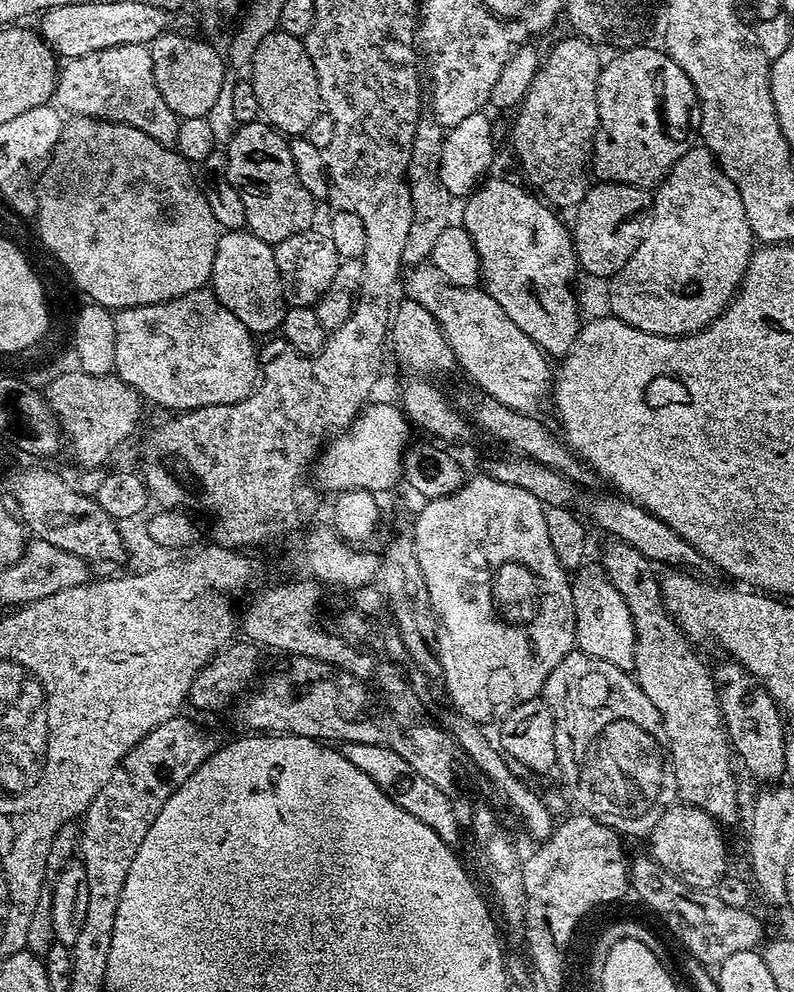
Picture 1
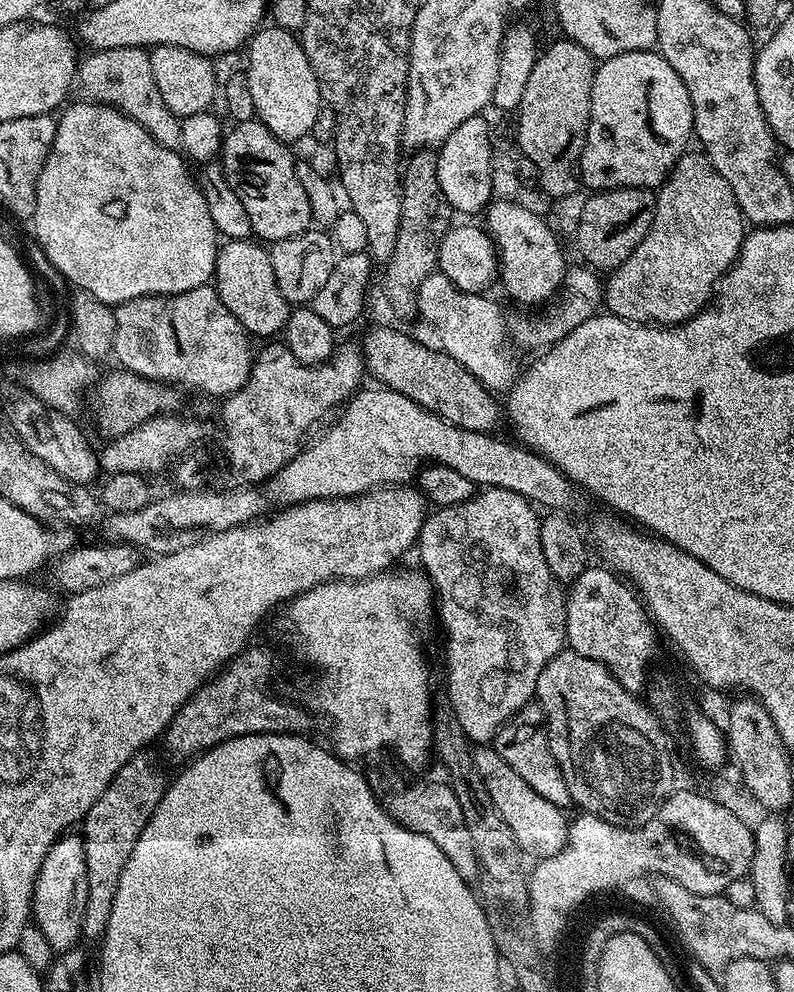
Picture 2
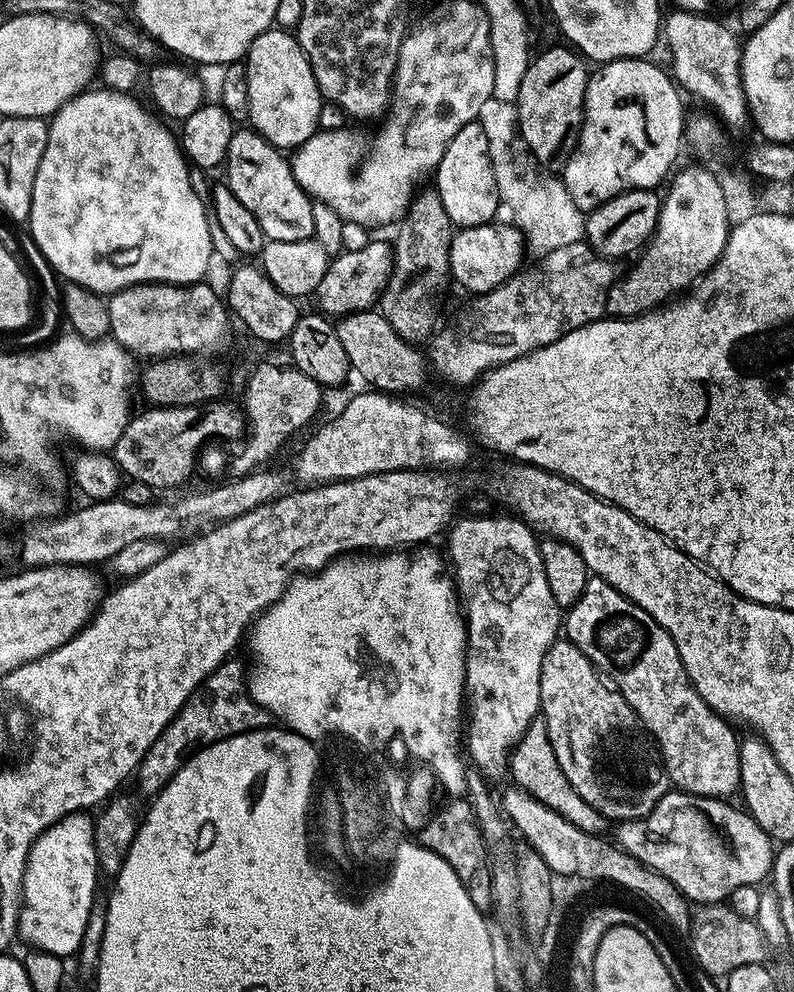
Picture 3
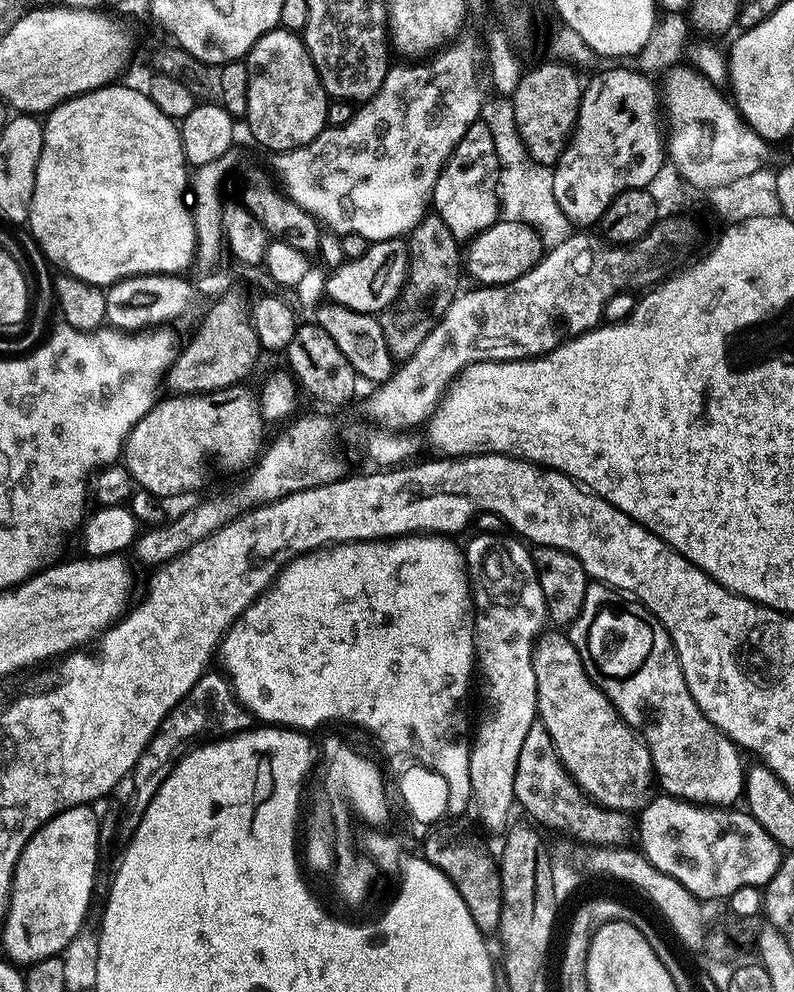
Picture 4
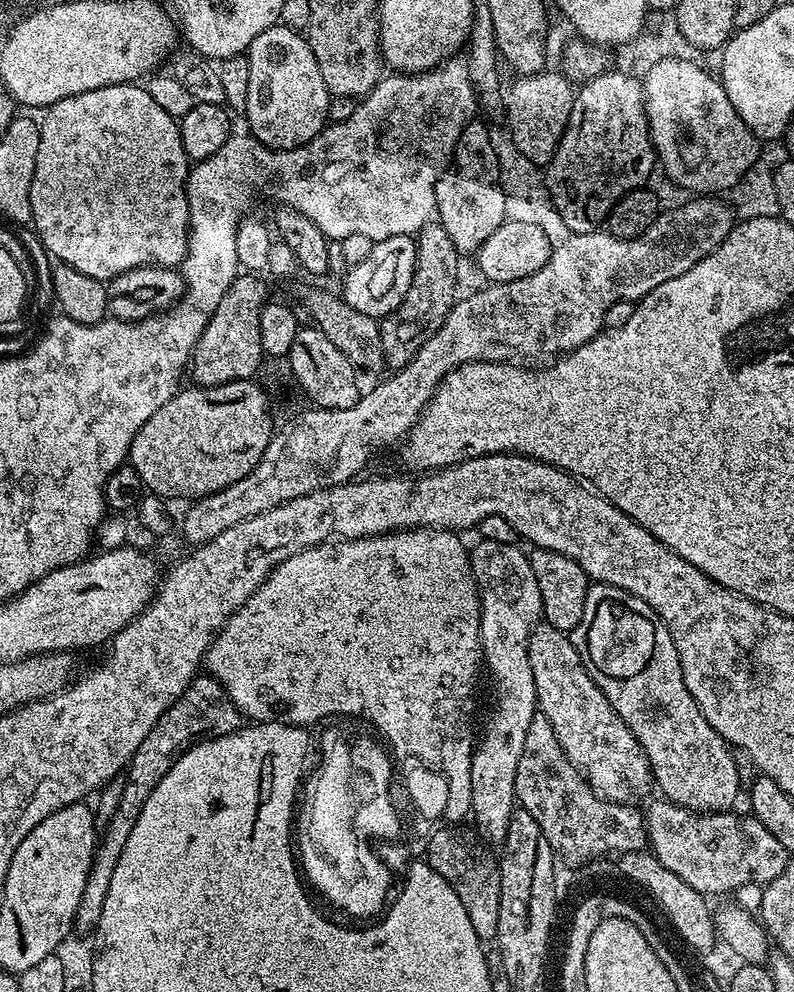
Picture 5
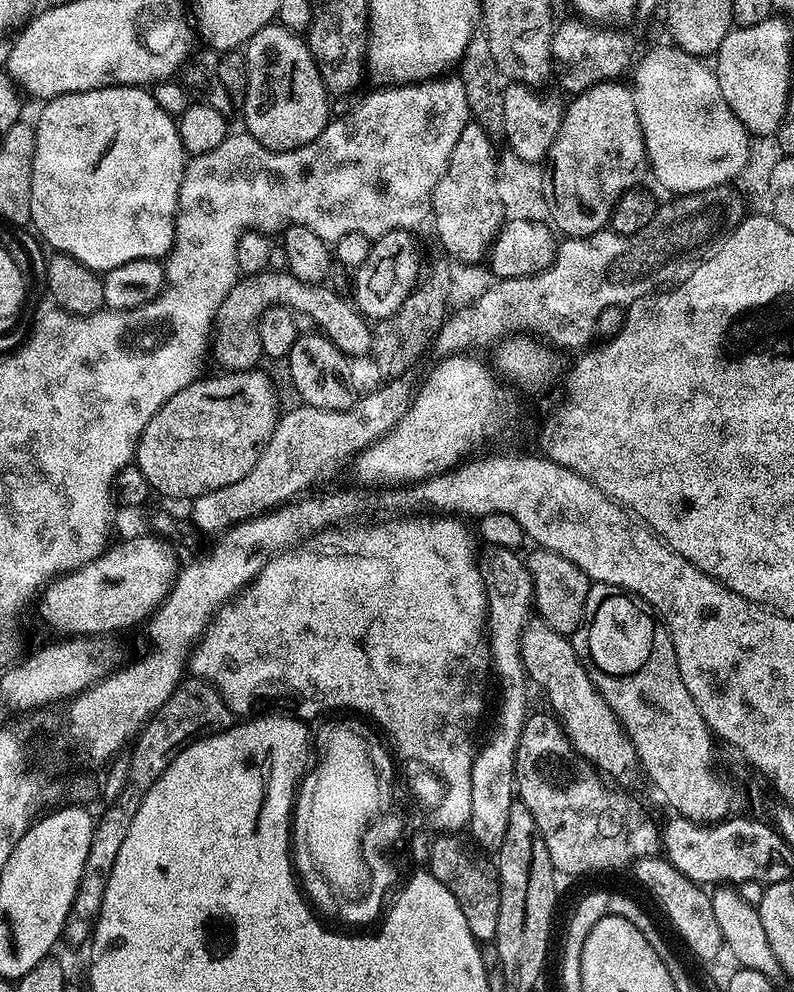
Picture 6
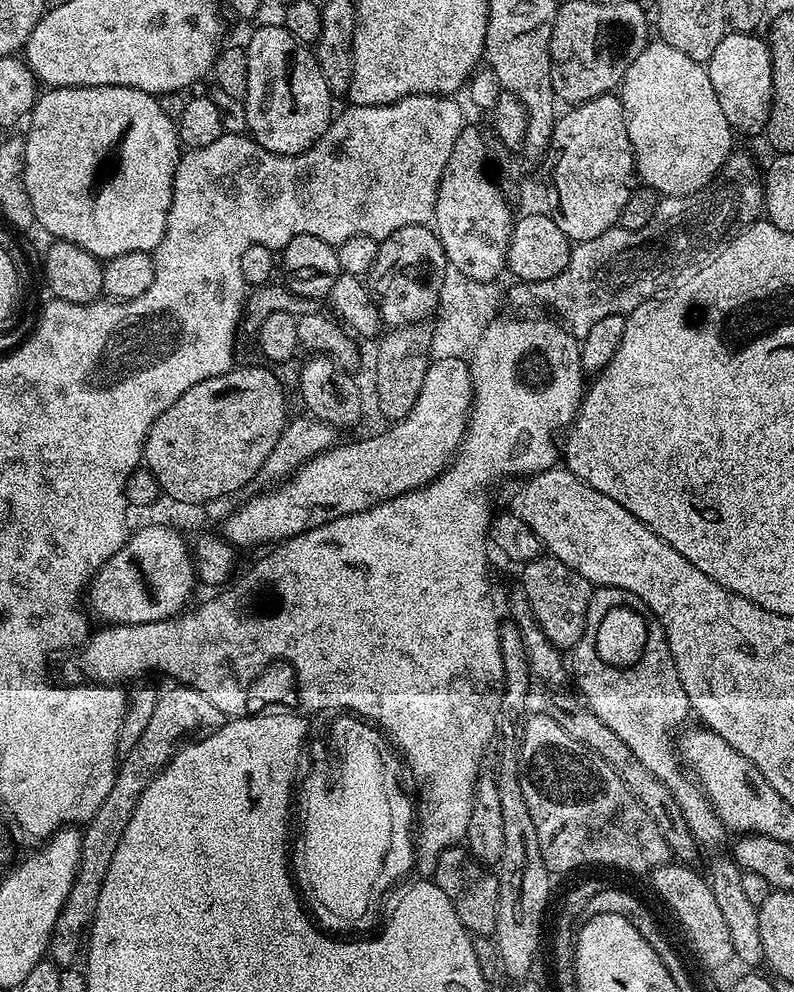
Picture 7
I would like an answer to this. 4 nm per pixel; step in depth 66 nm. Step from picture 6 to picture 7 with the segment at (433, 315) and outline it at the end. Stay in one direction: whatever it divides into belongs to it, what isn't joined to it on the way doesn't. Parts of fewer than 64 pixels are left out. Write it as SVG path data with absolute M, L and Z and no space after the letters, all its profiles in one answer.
M427 323L392 326L379 337L376 348L376 404L388 422L404 420L422 390L422 378L432 354L432 329Z

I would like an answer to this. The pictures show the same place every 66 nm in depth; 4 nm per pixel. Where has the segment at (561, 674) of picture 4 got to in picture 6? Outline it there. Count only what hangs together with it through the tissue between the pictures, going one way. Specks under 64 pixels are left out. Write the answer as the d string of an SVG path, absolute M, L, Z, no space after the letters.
M539 614L529 615L528 621L522 626L520 657L527 679L544 687L544 692L552 703L551 711L568 741L581 756L609 777L620 776L632 767L637 767L634 746L621 728L619 718L612 713L610 706L586 674L569 637L558 634L558 630L550 630L550 626L546 626Z

